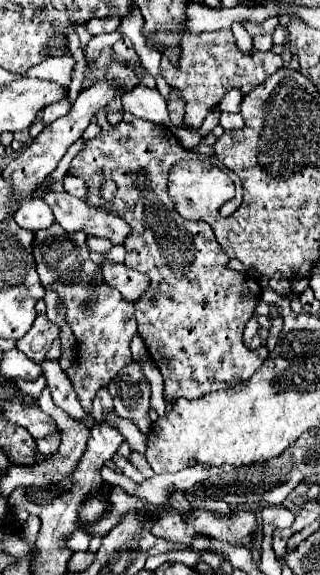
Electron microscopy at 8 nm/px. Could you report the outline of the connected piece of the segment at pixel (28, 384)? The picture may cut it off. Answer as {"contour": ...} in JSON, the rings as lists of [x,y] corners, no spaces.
{"contour":[[[41,375],[41,377],[37,377],[35,381],[25,381],[25,379],[19,379],[19,381],[17,381],[17,387],[19,387],[25,395],[31,395],[31,399],[35,399],[35,403],[37,403],[37,399],[39,399],[41,391],[45,389],[45,377]]]}

